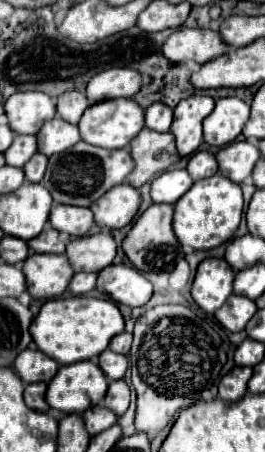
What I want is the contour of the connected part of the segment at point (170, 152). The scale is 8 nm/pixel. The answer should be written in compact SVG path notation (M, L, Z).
M142 129L130 143L130 153L136 167L126 179L126 183L136 189L170 169L180 159L174 135L170 131L158 133L152 129Z

